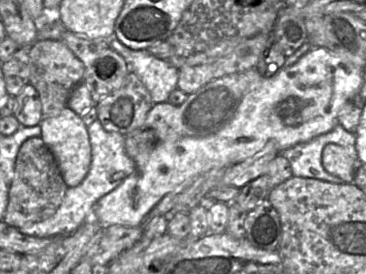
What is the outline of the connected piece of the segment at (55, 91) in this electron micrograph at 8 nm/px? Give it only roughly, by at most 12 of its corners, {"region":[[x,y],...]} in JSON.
{"region":[[37,39],[29,84],[43,118],[67,106],[85,65],[61,40]]}

